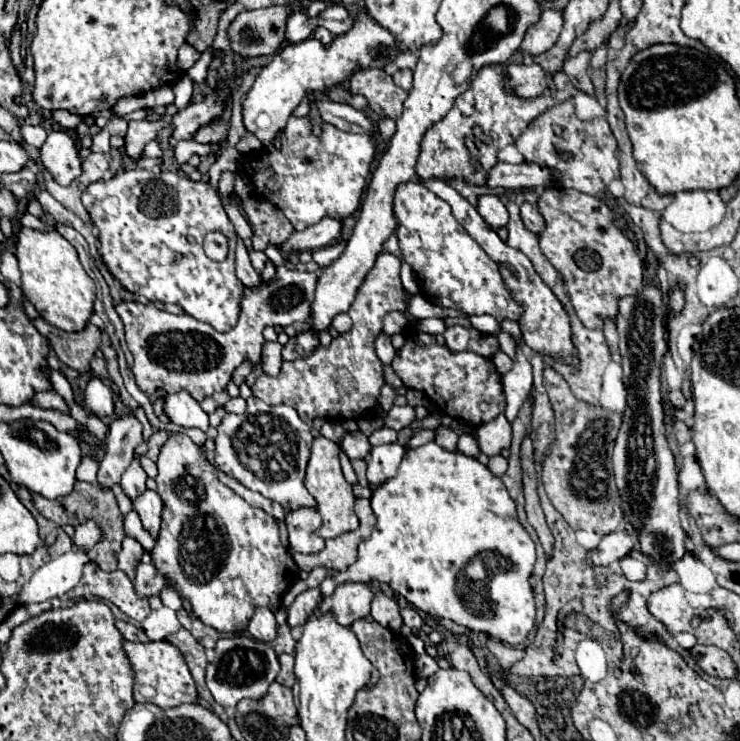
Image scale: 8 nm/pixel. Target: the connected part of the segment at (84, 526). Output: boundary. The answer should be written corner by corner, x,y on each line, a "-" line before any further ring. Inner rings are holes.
85,521
73,527
75,535
73,535
73,543
81,549
81,551
89,551
95,543
99,543
101,537
101,529
95,521

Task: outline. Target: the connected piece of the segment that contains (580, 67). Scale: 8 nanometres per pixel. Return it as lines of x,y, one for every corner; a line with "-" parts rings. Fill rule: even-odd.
581,51
579,55
567,59
565,65
563,65
563,71
565,71
567,77
571,79
571,83
573,83
577,89
585,91
585,93
593,93
593,83
591,83
589,75
587,75
589,59
591,59
591,53
589,53
589,51

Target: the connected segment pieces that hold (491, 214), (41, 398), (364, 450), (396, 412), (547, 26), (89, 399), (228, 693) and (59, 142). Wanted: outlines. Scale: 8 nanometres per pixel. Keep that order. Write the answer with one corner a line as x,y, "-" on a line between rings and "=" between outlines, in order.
495,195
479,197
477,211
479,211
479,215
485,219
485,223
487,223
491,229
495,229
495,231
497,231
499,227
505,227
507,221
509,221
509,213
507,213
505,205
503,205
501,199
495,197
=
37,391
31,399
29,405
33,407
41,407
41,409
51,409
51,411
59,411
59,413
67,413
69,415
69,405
65,403
65,399
55,393
55,391
=
355,431
355,433
345,433
343,449
349,459
365,459
371,451
371,445
361,431
=
405,405
405,407
393,407
393,409
385,415
383,423
389,425
389,427
393,427
395,431
399,431
399,429
403,429
405,425
409,425
413,419
415,419
413,407
=
551,9
543,11
541,19
527,29
519,51
523,55
533,55
533,57
549,51
561,33
561,25
563,25
561,13
553,13
=
93,377
87,383
83,391
83,405
89,411
89,415
97,415
97,417
109,417
115,411
113,393
99,377
=
247,635
219,639
215,653
215,661
207,665
207,687
213,699
225,709
233,709
241,699
263,697
279,673
279,659
271,645
255,641
=
51,131
41,145
41,161
59,185
69,185
81,175
81,157
77,141
65,131

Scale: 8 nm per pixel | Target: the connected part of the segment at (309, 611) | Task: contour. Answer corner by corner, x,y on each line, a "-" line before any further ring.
307,589
301,595
297,595
297,599
293,601
293,605
287,609
287,623
290,627
301,626
310,617
316,609
322,598
319,589

